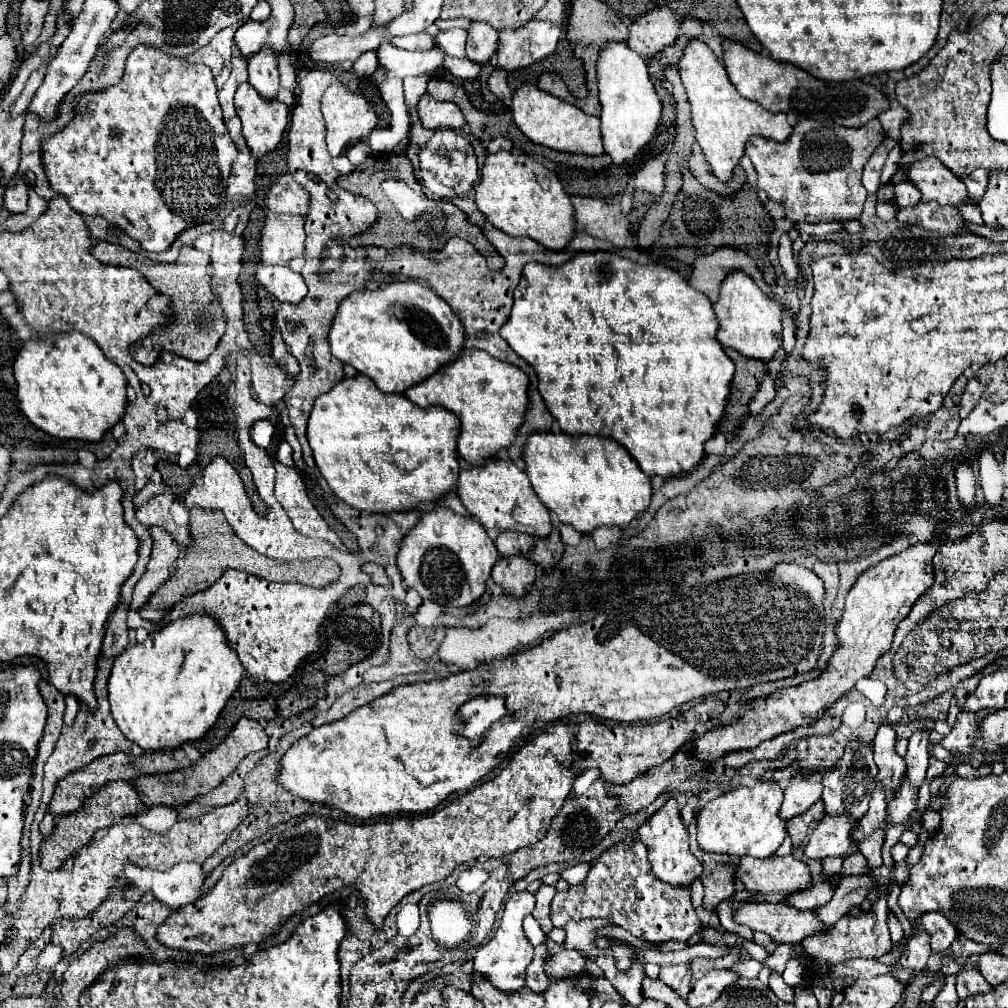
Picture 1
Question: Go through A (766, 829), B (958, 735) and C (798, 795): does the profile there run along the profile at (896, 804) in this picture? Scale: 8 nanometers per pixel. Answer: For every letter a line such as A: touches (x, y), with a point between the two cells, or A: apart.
A: apart
B: apart
C: apart

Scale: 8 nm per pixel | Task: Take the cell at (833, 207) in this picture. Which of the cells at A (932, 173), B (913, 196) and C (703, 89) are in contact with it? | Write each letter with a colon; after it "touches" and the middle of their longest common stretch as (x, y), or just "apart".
A: apart
B: apart
C: touches (768, 138)

